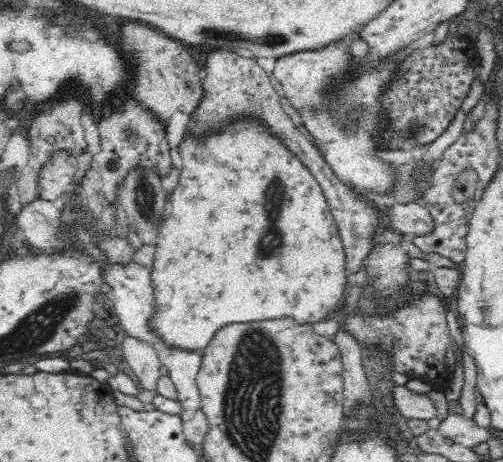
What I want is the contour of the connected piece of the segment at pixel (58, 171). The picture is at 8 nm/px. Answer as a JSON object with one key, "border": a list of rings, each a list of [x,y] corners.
{"border":[[[57,150],[39,175],[39,197],[44,201],[60,203],[75,181],[76,168],[76,157],[66,150]]]}

